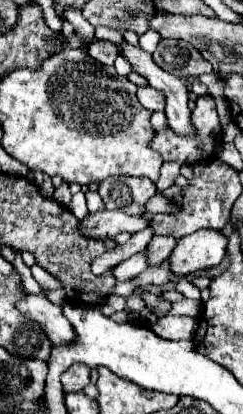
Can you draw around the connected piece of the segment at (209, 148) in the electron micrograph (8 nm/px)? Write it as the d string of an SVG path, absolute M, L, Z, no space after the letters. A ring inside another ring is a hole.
M211 94L199 96L193 110L193 126L197 128L197 138L177 136L173 130L157 132L153 138L153 148L161 152L163 160L177 160L185 166L195 164L201 158L215 156L221 146L221 126Z

